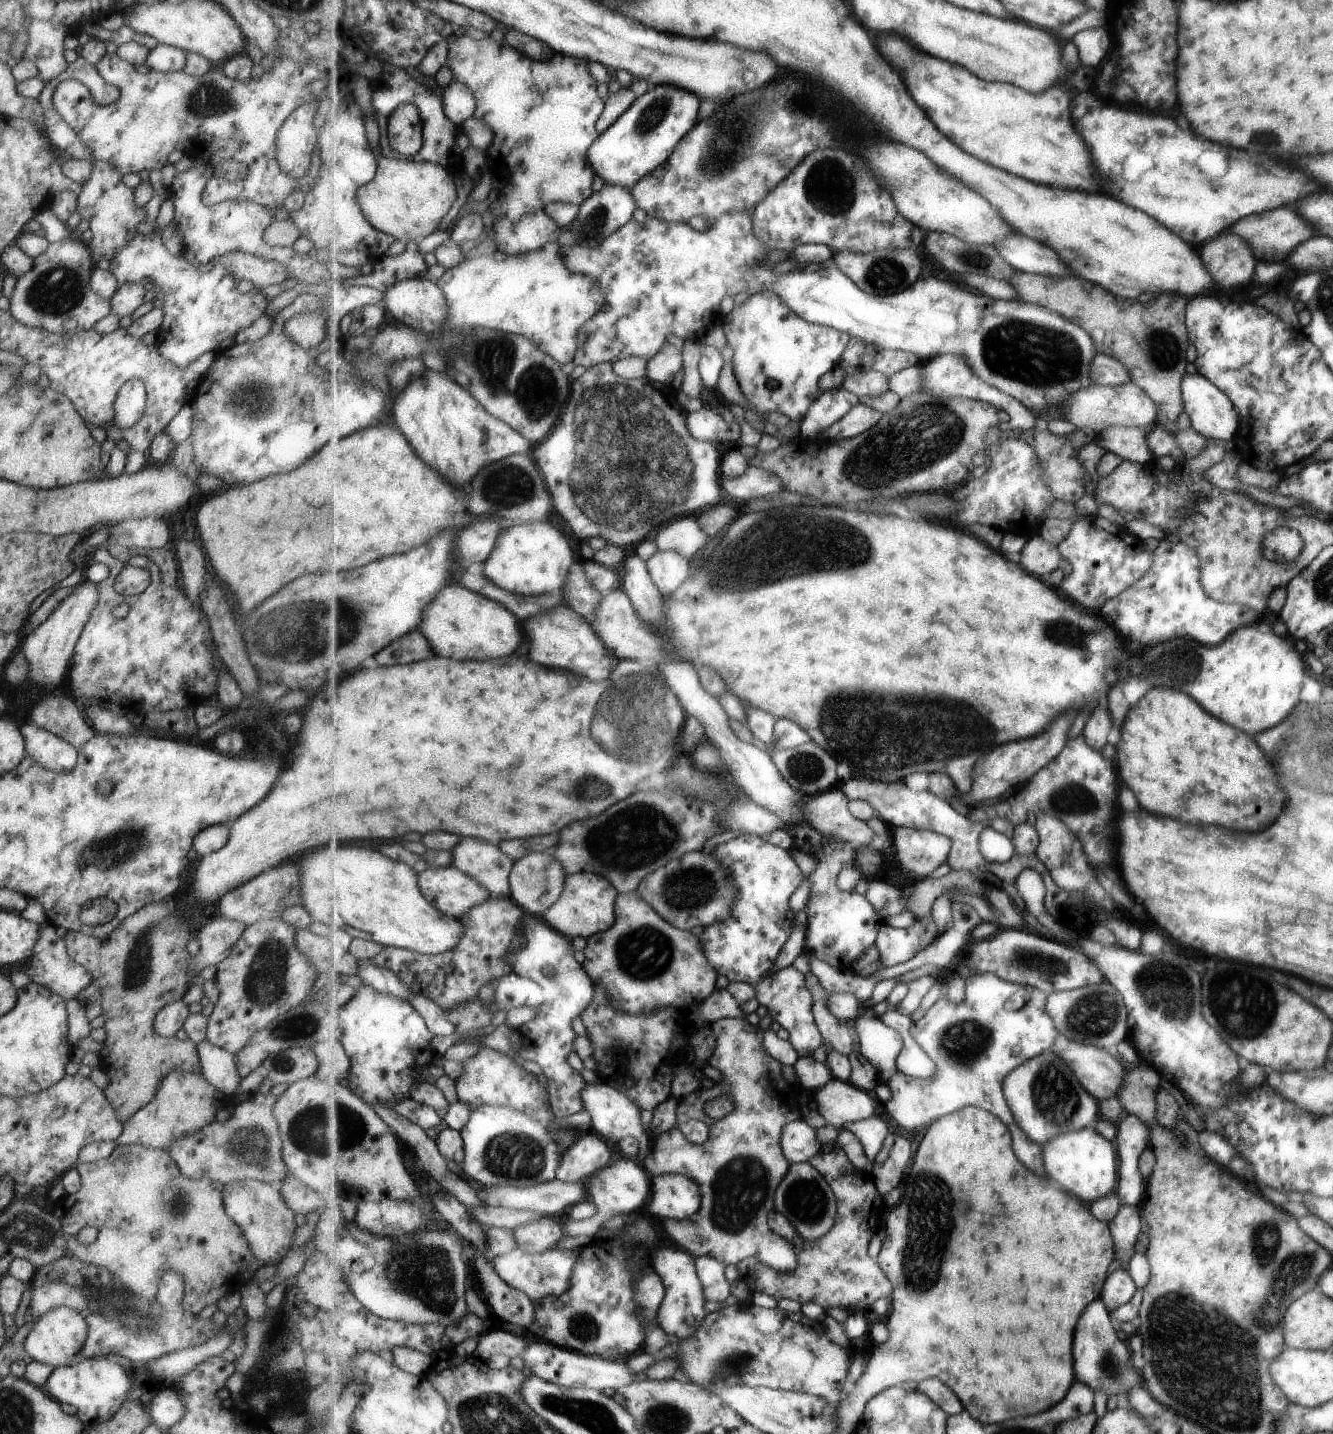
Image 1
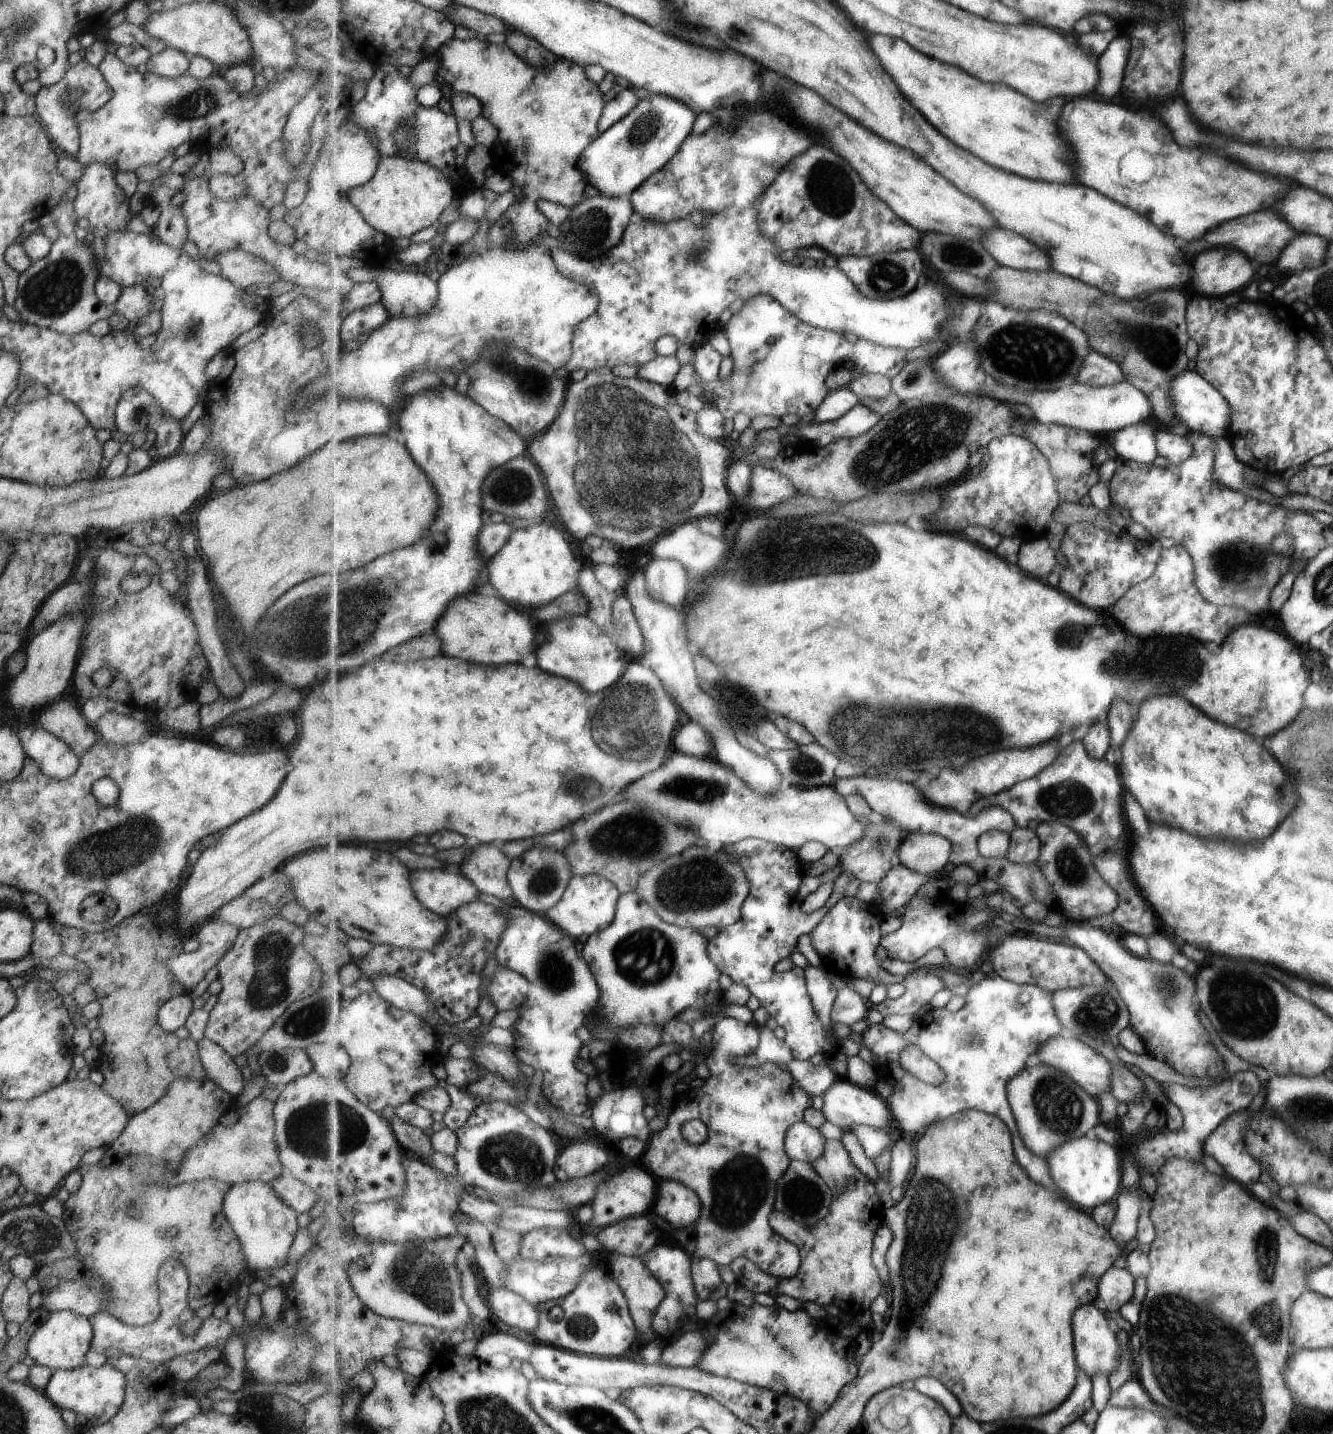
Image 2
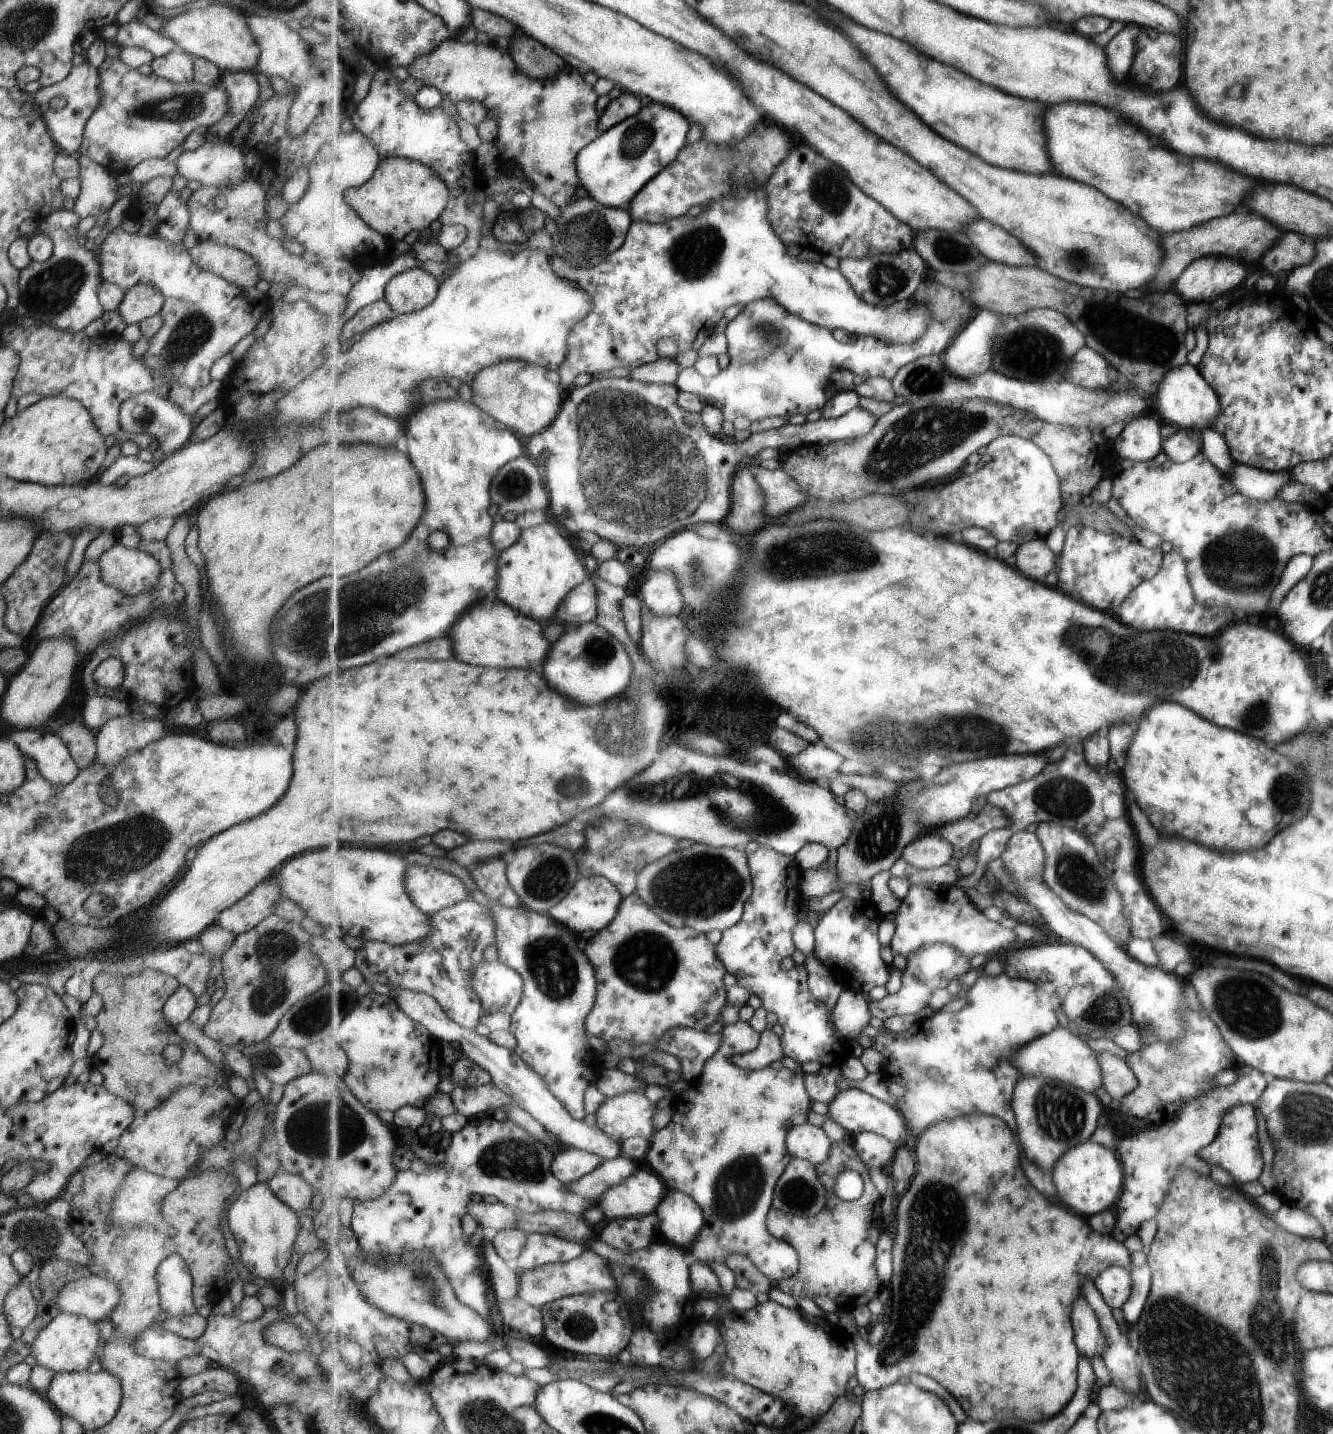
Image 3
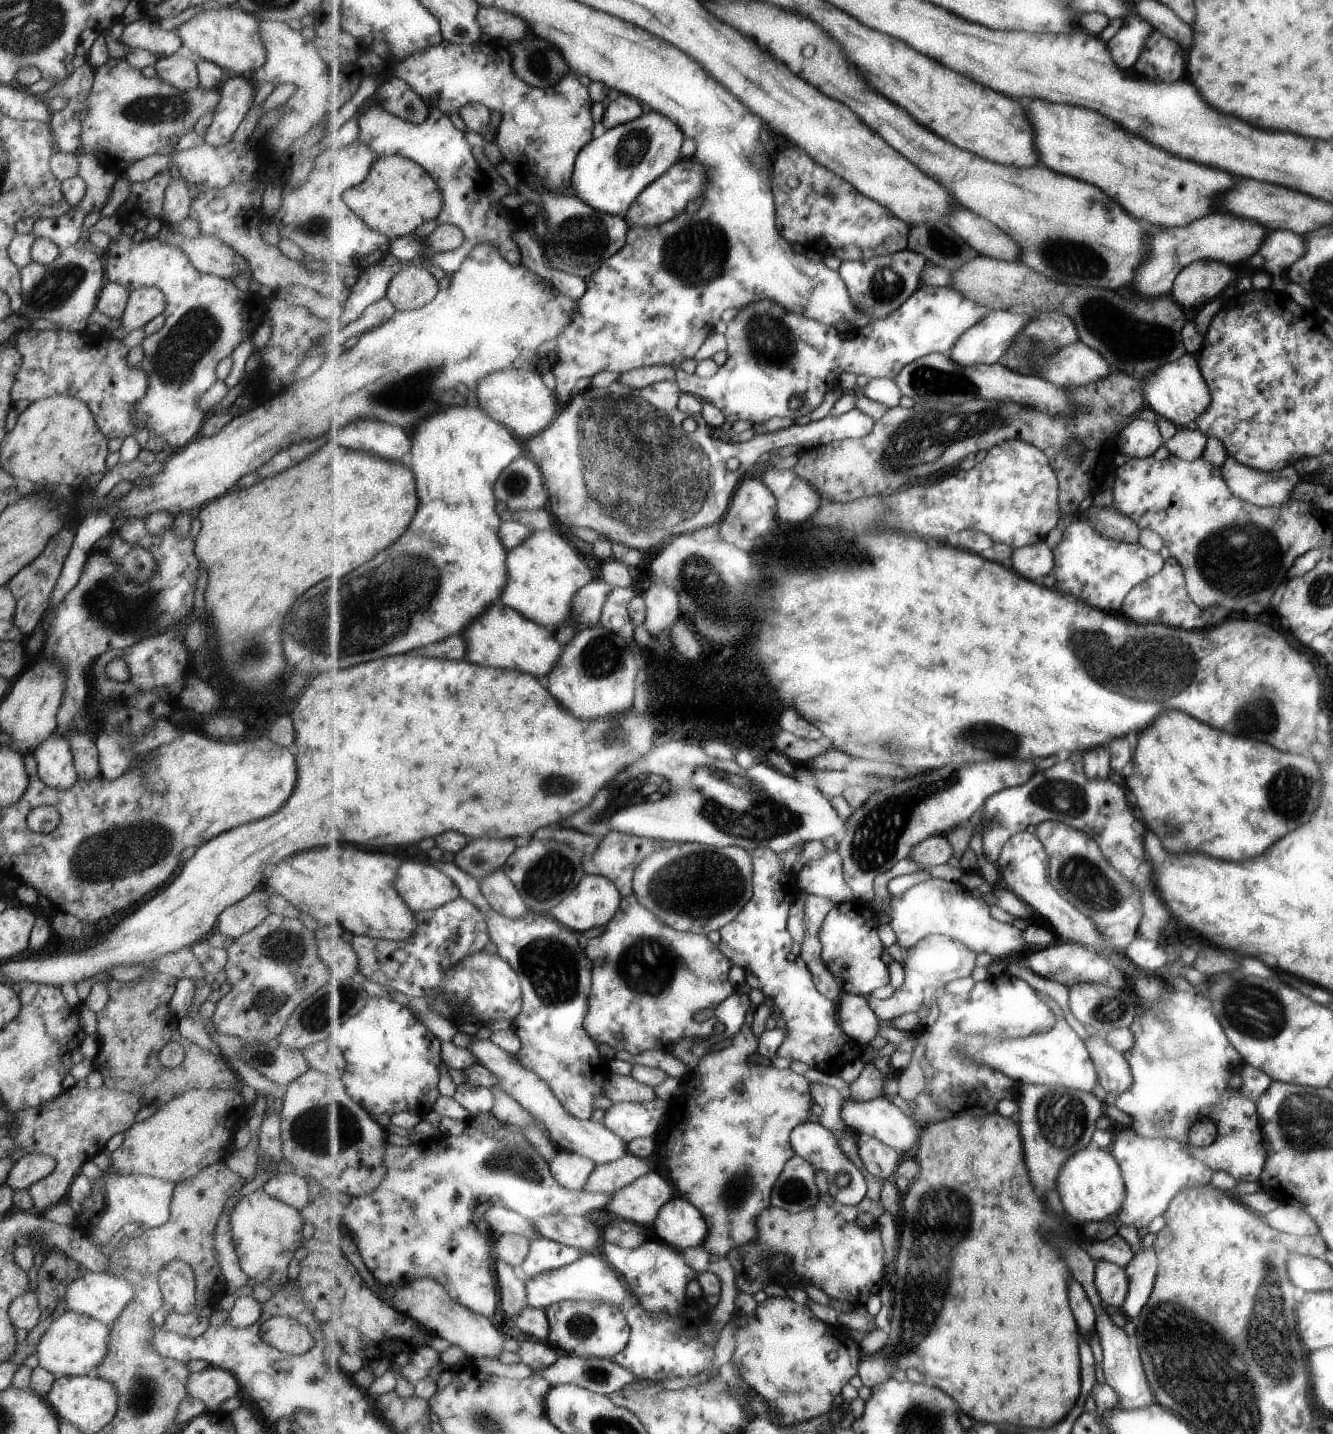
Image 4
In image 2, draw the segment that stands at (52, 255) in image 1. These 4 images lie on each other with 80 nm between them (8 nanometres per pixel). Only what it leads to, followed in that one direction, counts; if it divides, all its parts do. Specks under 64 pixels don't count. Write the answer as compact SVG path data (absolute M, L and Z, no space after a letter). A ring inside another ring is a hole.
M75 188L65 191L49 215L59 231L57 239L50 244L49 252L19 273L17 294L11 306L23 323L68 335L87 331L98 320L108 320L113 314L112 306L103 304L94 293L94 284L100 275L94 251L85 241L77 240L73 226L77 222L72 202Z

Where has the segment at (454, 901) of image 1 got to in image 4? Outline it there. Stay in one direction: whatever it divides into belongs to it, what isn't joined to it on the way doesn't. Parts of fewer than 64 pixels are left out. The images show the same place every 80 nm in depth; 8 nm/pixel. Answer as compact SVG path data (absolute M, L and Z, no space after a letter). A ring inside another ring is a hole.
M403 862L396 889L415 911L432 911L461 898L460 886L440 868L423 862Z

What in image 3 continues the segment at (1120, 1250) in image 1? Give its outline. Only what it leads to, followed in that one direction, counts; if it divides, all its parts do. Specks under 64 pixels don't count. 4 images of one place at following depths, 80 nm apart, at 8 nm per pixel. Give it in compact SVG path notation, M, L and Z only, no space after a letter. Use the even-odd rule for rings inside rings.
M1239 1065L1235 1068L1236 1078L1233 1084L1224 1088L1213 1087L1201 1100L1192 1100L1184 1104L1179 1118L1169 1123L1161 1123L1147 1132L1139 1132L1121 1138L1116 1152L1124 1166L1124 1191L1116 1208L1117 1224L1112 1235L1123 1242L1137 1231L1143 1220L1153 1218L1157 1206L1163 1202L1163 1194L1169 1186L1169 1180L1175 1180L1175 1170L1179 1166L1191 1168L1199 1174L1208 1174L1209 1165L1200 1157L1199 1150L1207 1146L1218 1133L1220 1118L1230 1107L1231 1102L1254 1104L1264 1090L1265 1076L1251 1066Z

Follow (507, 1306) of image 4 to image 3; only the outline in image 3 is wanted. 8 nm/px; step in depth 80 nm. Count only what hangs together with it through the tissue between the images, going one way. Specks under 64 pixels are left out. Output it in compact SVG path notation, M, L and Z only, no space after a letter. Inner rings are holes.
M483 1242L485 1262L489 1264L489 1276L493 1280L494 1294L498 1301L519 1297L518 1272L515 1265L507 1262L497 1252L494 1242Z

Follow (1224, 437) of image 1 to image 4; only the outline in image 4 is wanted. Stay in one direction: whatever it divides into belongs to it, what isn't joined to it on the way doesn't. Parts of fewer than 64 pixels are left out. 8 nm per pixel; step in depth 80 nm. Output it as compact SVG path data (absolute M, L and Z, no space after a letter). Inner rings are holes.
M1187 352L1172 363L1152 371L1152 374L1143 380L1142 392L1145 407L1153 411L1158 418L1170 420L1177 427L1186 427L1212 403L1211 390L1201 376L1199 365L1193 355Z

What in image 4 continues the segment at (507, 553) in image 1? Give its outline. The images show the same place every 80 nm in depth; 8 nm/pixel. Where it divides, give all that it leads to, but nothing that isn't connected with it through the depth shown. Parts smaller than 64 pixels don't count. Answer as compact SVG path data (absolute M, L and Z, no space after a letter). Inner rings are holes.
M553 528L532 532L525 542L508 552L508 583L500 601L531 620L555 629L561 626L561 622L571 618L570 606L576 592L593 580L593 570L587 561L585 555L575 550Z

